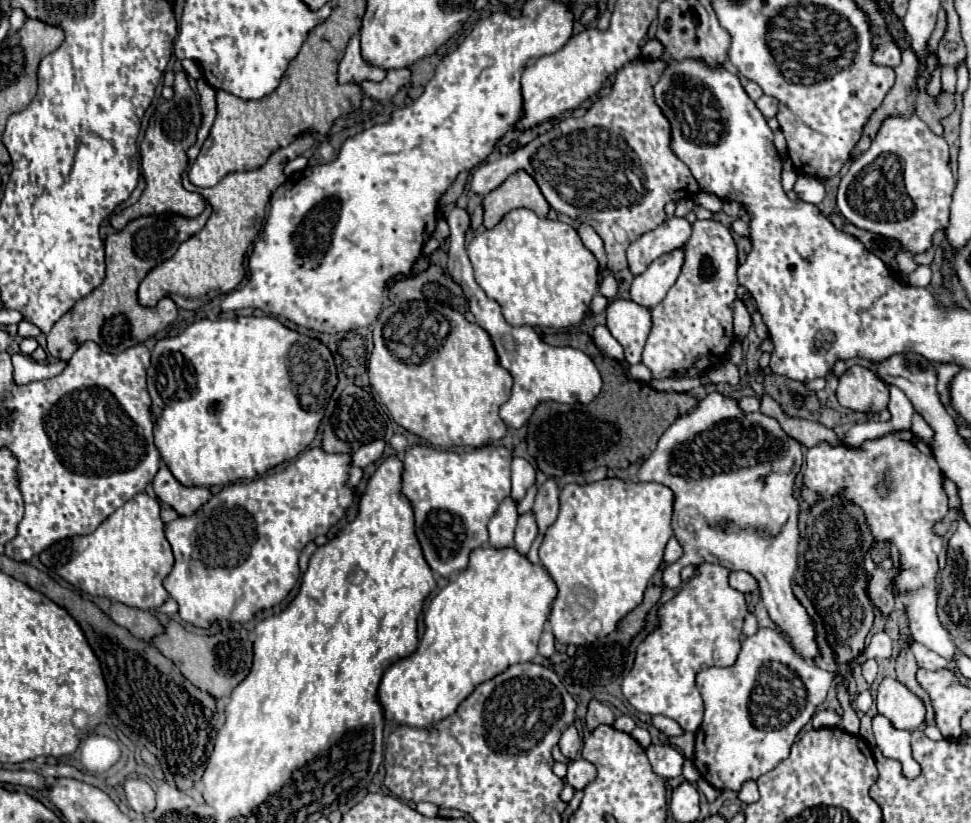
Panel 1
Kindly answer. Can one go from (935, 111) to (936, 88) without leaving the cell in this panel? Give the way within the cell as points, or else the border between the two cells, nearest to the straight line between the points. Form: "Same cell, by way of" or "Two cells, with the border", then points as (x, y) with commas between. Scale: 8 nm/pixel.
Two cells, with the border (939, 61), (938, 66), (934, 68), (934, 72), (930, 74), (928, 84), (926, 84), (926, 94), (933, 96), (933, 99), (937, 99), (943, 91)

